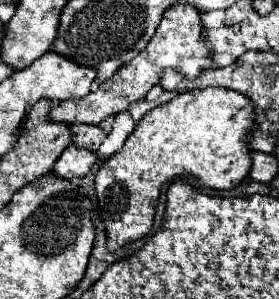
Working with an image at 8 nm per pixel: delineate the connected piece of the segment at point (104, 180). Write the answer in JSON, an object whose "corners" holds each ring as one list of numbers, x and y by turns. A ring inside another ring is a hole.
{"corners":[[201,88,193,92,183,92,177,94,171,102,161,104,151,112,147,112,137,122,137,128,127,138,123,148,109,160,105,160,105,164,99,168,95,176,97,200,107,228,107,248,113,252,129,242,143,238,153,226,153,216,157,210,157,200,163,184,179,178,181,174,191,174,199,178,203,186,215,190,231,190,239,182,243,182,251,170,251,148,247,140,251,136,253,124,255,124,253,102,247,96,227,88]]}

